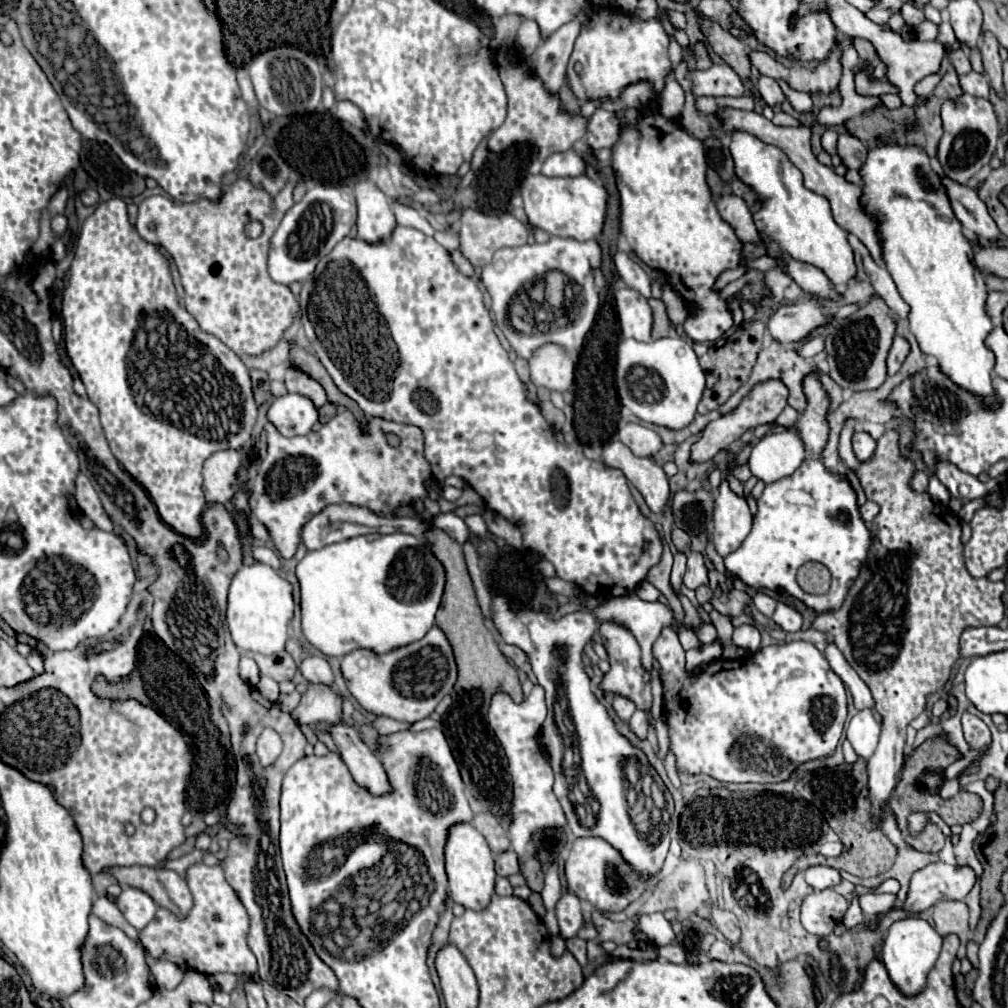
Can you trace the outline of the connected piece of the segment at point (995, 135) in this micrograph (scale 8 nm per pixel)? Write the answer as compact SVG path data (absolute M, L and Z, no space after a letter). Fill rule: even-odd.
M963 94L955 102L947 100L941 108L943 118L943 138L939 142L939 162L943 166L943 174L959 184L967 184L967 180L989 164L995 154L1001 130L993 110L993 104L985 98L973 98Z

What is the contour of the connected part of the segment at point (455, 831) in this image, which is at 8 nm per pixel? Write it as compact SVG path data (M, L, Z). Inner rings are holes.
M471 824L451 826L445 846L445 868L453 902L465 906L467 910L485 910L485 906L489 906L491 896L495 894L495 862L485 838Z

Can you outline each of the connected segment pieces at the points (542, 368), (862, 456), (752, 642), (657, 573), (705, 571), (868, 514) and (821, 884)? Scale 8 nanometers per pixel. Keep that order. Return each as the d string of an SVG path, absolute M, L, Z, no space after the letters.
M547 344L539 348L531 360L531 382L537 388L547 388L547 390L557 390L565 392L571 390L573 380L575 380L575 364L571 356L561 350L555 344Z
M855 432L853 434L853 452L857 456L857 460L869 460L875 452L875 440L867 434L867 432Z
M741 624L741 626L737 626L737 628L733 630L731 642L733 642L735 646L741 646L741 648L751 650L751 654L753 654L753 652L757 652L757 648L759 648L761 634L759 634L759 630L757 630L753 624Z
M665 550L661 562L649 570L647 580L649 580L657 590L661 590L661 594L669 600L669 606L673 608L673 612L677 612L675 618L681 618L681 616L683 616L683 606L681 606L677 594L673 592L673 588L671 588L671 584L669 584L671 566L673 566L673 556L671 556L669 550Z
M691 552L687 560L687 572L683 576L683 584L687 588L699 588L703 584L709 584L709 568L705 562L705 556L701 552Z
M867 500L867 502L861 506L861 518L863 518L867 524L871 524L877 514L879 514L879 506L877 506L875 502Z
M811 866L805 872L805 880L815 888L815 890L825 890L825 888L833 888L837 884L843 882L841 874L835 868L829 866Z

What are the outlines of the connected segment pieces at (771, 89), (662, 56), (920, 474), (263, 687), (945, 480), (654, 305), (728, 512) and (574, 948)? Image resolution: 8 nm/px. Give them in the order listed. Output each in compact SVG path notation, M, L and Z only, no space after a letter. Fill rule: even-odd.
M759 76L759 82L757 82L757 90L761 94L761 98L773 108L777 104L781 104L785 100L785 94L781 90L781 86L777 84L777 80L773 78L767 78L767 76Z
M595 10L591 18L583 24L583 30L575 42L567 76L569 86L577 98L617 98L621 88L637 80L651 80L655 92L659 94L663 88L663 76L669 72L669 58L667 58L669 38L657 20L641 22L633 16L615 14L609 10ZM575 64L583 66L583 72L575 72Z
M917 470L909 484L915 492L923 492L923 490L927 490L927 480L929 480L929 474L925 470Z
M261 678L261 682L259 682L259 692L265 696L265 698L269 698L271 702L275 702L277 700L277 696L279 696L279 684L273 680L273 678Z
M937 464L935 476L941 480L941 484L947 486L951 496L961 502L971 502L971 500L983 498L987 494L987 490L997 490L1003 482L1003 476L999 476L999 478L983 484L979 478L961 472L953 464Z
M651 298L649 304L651 304L651 310L653 310L653 332L651 332L653 340L665 338L665 336L669 336L671 332L675 332L673 326L671 326L671 322L669 322L669 318L667 318L667 312L665 312L663 302Z
M723 480L719 486L719 498L715 500L713 514L713 544L721 556L737 550L751 532L751 510L745 496L735 494Z
M579 936L577 938L569 938L569 940L565 940L565 946L577 958L577 962L581 966L587 966L587 940L583 940Z

